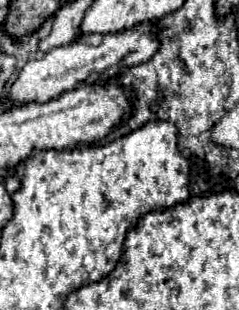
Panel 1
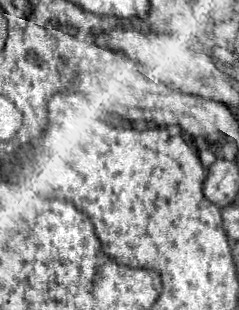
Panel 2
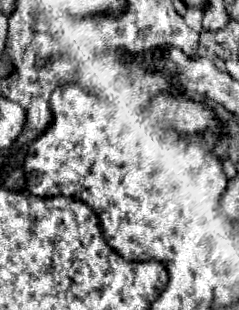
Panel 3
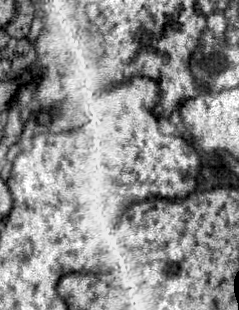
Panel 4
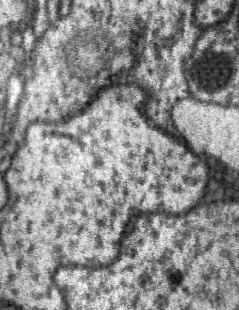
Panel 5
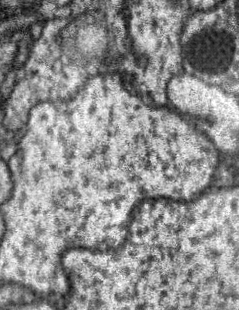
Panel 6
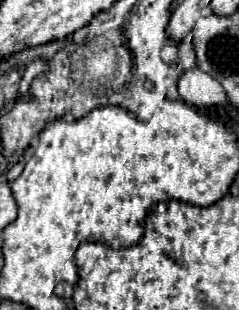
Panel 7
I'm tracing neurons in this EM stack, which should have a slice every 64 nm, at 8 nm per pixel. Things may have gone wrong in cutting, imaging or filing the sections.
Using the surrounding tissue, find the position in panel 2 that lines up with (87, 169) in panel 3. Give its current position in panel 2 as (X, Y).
(78, 177)

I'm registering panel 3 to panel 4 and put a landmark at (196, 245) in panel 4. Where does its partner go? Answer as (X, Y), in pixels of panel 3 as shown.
(25, 251)

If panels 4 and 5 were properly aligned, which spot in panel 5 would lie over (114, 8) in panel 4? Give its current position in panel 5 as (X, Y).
(117, 15)

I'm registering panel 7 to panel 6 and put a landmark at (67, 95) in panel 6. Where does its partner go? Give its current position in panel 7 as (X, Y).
(74, 117)

